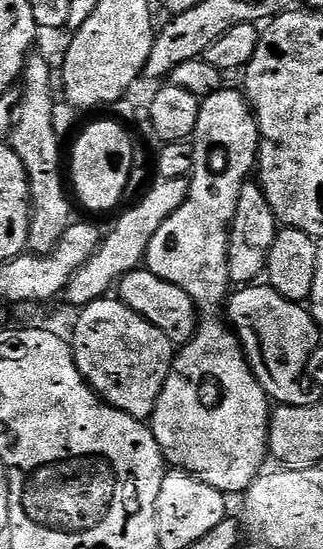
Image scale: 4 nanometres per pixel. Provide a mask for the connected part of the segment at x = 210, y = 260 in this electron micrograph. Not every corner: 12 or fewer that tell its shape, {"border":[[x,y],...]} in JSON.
{"border":[[201,98],[183,205],[145,268],[201,314],[152,418],[173,468],[245,494],[272,402],[218,308],[258,118]]}

